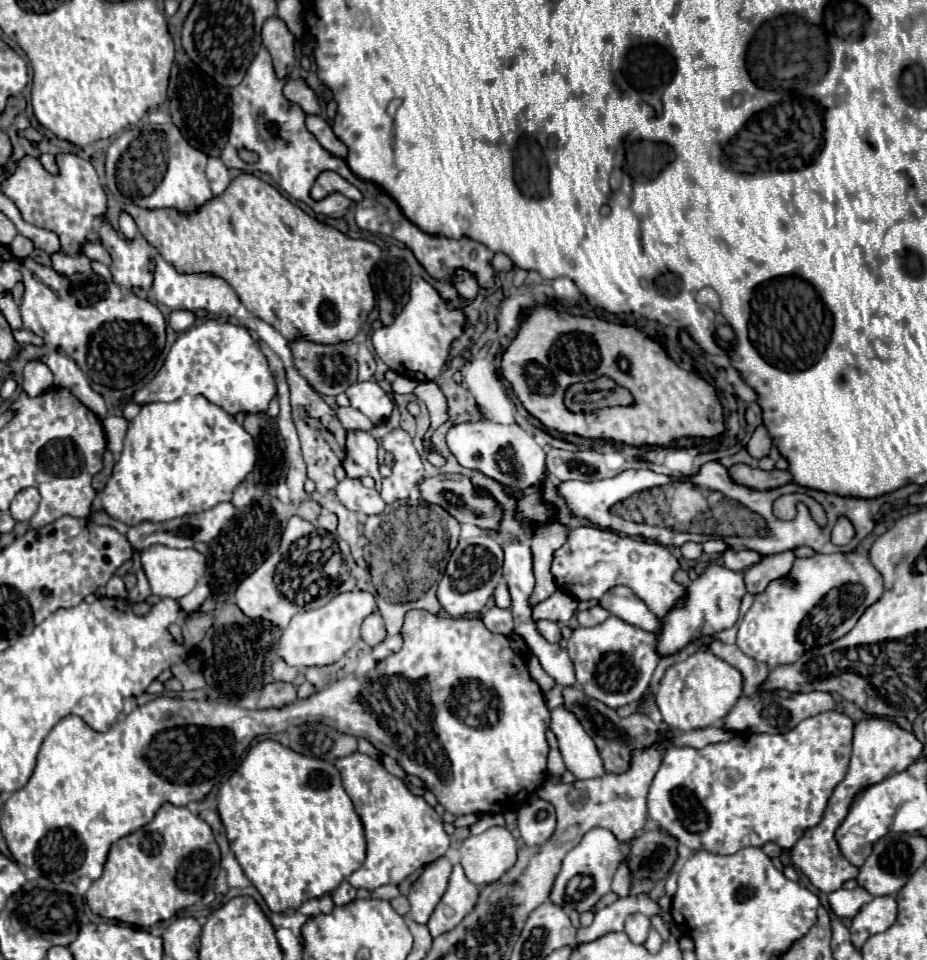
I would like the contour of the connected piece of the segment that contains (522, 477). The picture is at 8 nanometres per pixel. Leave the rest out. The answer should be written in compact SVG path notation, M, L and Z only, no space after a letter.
M468 421L450 427L448 431L448 447L458 459L462 467L474 469L484 473L486 477L502 483L504 491L512 497L516 497L516 519L522 525L528 525L532 535L532 559L534 559L534 577L536 585L528 599L528 605L534 607L536 603L544 601L556 591L556 583L552 581L550 563L552 553L566 543L568 539L568 527L558 523L554 519L556 507L542 501L542 483L546 479L546 453L542 447L534 441L530 431L520 429L518 425L498 425L490 421Z

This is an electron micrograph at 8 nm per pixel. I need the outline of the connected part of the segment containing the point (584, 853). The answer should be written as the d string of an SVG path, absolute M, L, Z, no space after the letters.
M602 827L590 829L590 831L582 837L582 841L586 841L586 845L578 845L578 847L574 847L574 849L564 857L564 861L562 861L562 871L558 873L556 883L554 883L554 889L552 889L552 893L550 893L550 899L552 899L554 903L562 905L562 907L564 907L564 903L566 903L566 899L564 899L566 885L568 885L568 881L570 881L574 875L590 875L590 877L594 879L592 891L586 893L586 897L584 897L582 901L576 903L578 909L590 909L590 907L592 907L602 895L610 893L612 877L614 877L618 865L624 863L624 861L628 859L624 845L622 845L622 843L616 839L616 835L614 835L612 831L608 831L608 829L602 829Z

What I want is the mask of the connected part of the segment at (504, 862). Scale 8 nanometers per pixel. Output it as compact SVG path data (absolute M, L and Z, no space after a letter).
M490 827L462 843L460 863L474 885L486 885L516 863L516 851L516 839L506 827Z

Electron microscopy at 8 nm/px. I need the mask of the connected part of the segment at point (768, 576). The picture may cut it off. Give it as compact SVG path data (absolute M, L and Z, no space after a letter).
M784 551L778 555L770 555L764 557L760 563L748 567L744 571L744 581L746 581L746 591L752 595L762 593L770 581L774 581L776 577L784 577L788 575L788 569L792 567L792 561L796 559L796 555L792 551Z

